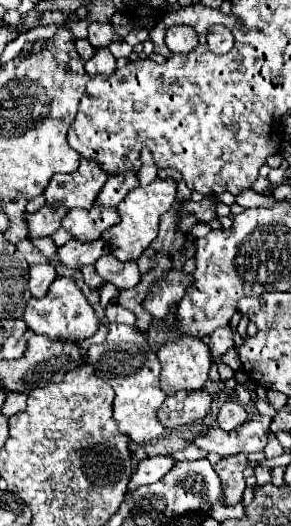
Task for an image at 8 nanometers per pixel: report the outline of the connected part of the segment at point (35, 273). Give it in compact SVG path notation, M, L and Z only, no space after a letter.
M34 264L30 266L30 292L34 298L42 298L48 292L48 286L56 278L56 270L52 264Z

